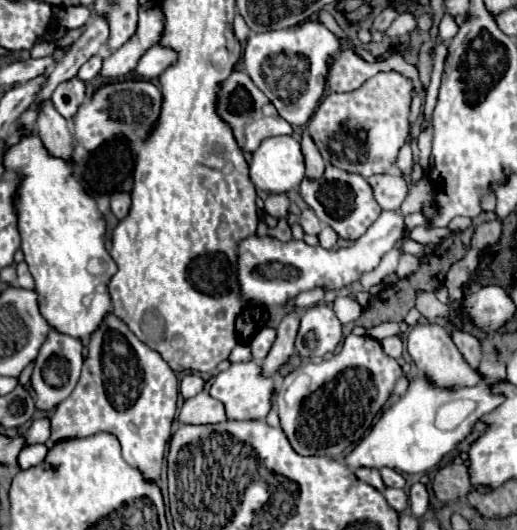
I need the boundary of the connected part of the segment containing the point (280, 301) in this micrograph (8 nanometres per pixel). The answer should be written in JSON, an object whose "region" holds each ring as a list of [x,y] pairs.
{"region":[[[383,211],[379,219],[367,229],[363,237],[359,237],[351,247],[345,249],[323,249],[311,247],[305,241],[291,239],[287,243],[265,235],[245,237],[237,247],[237,281],[241,289],[241,299],[257,305],[287,305],[299,293],[309,291],[313,287],[323,289],[343,289],[357,281],[365,271],[373,271],[381,257],[401,239],[405,231],[405,219],[401,211]]]}

